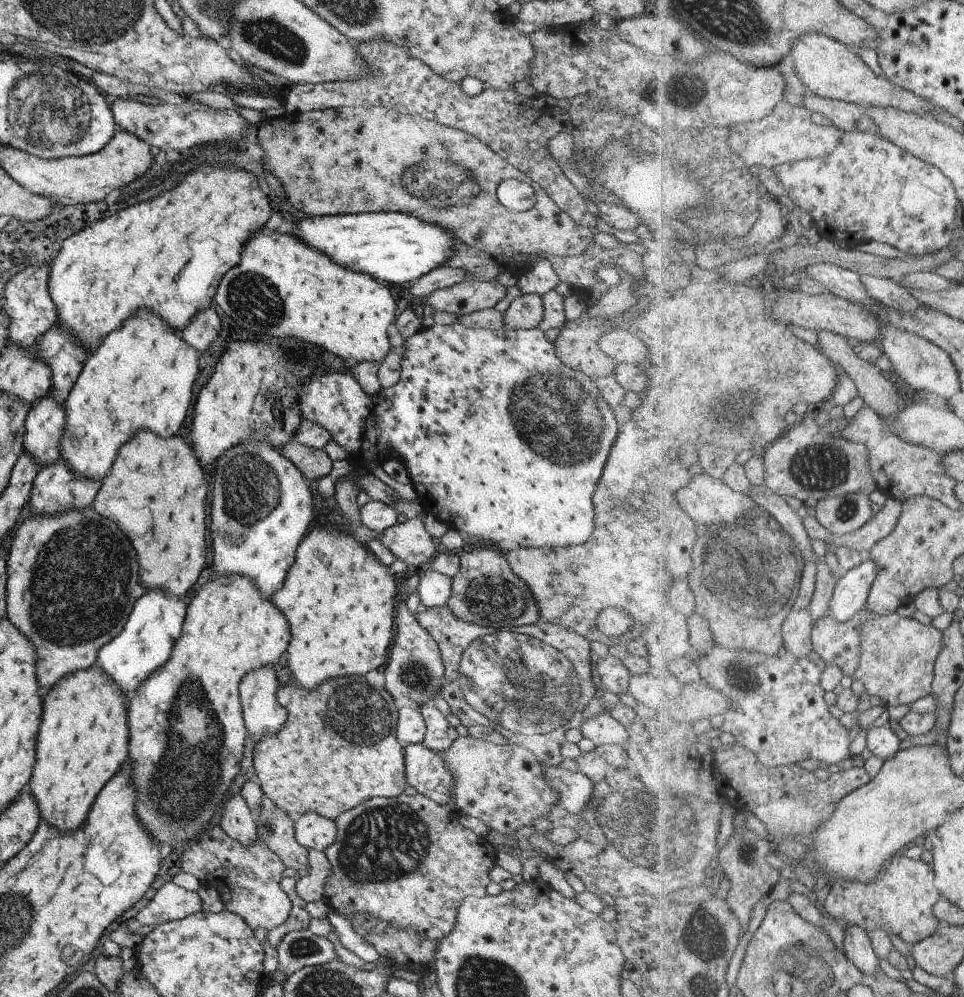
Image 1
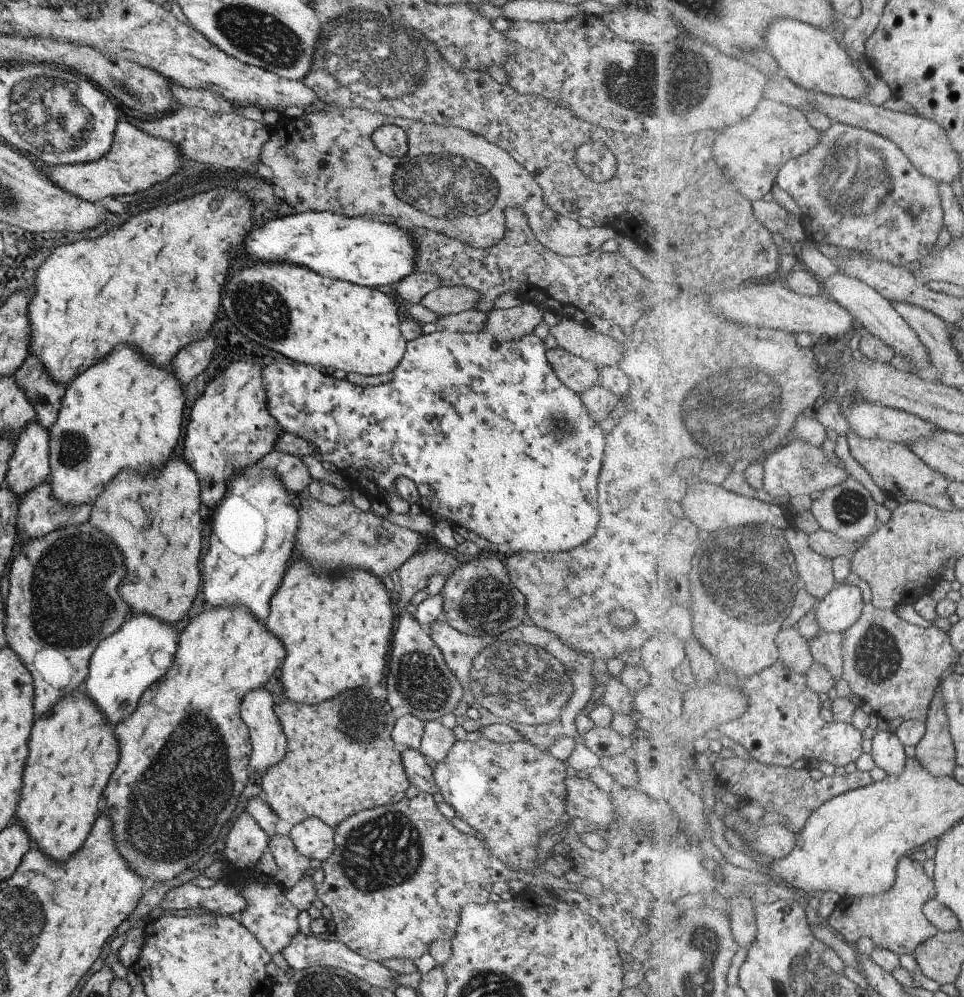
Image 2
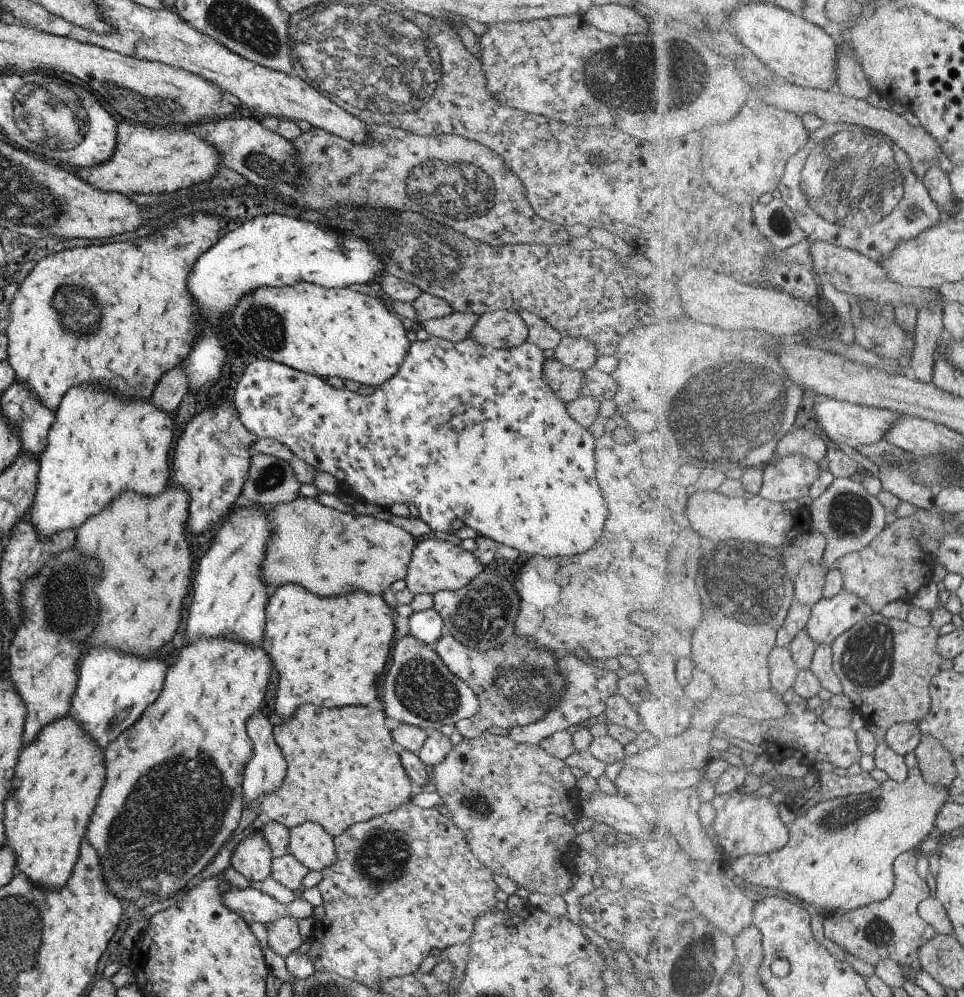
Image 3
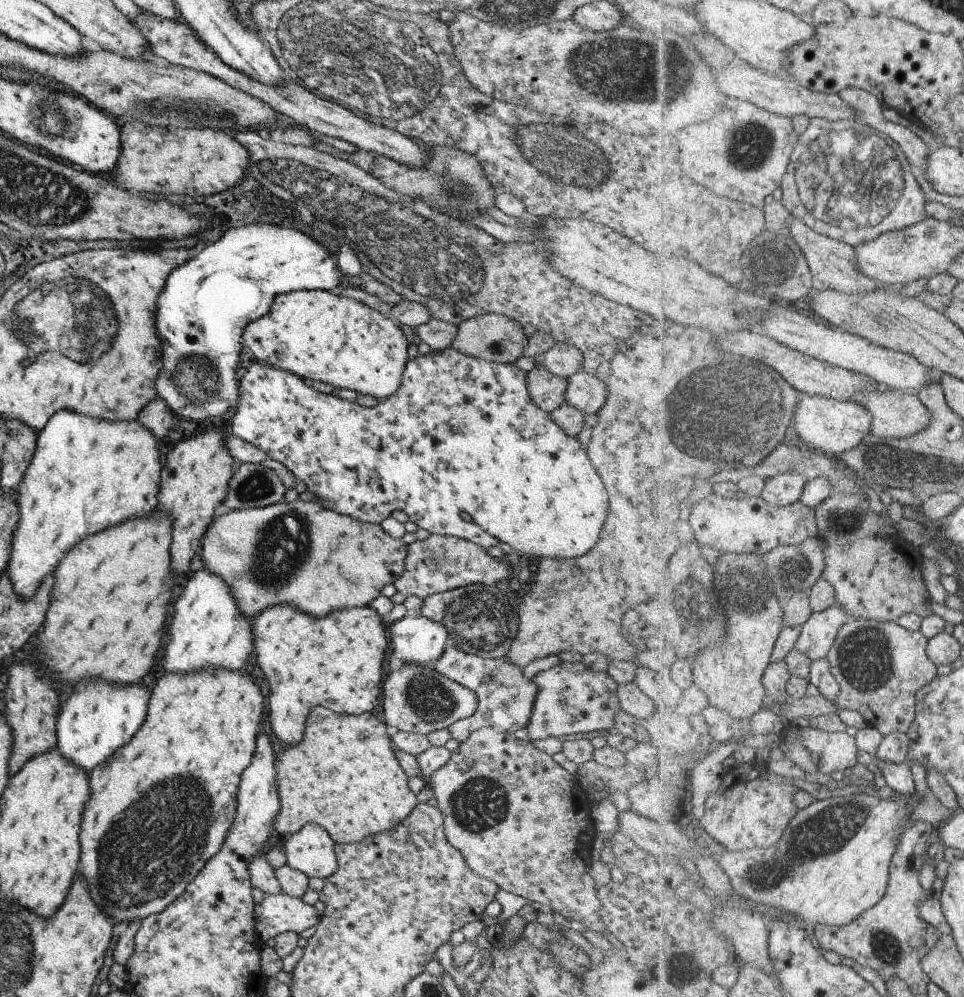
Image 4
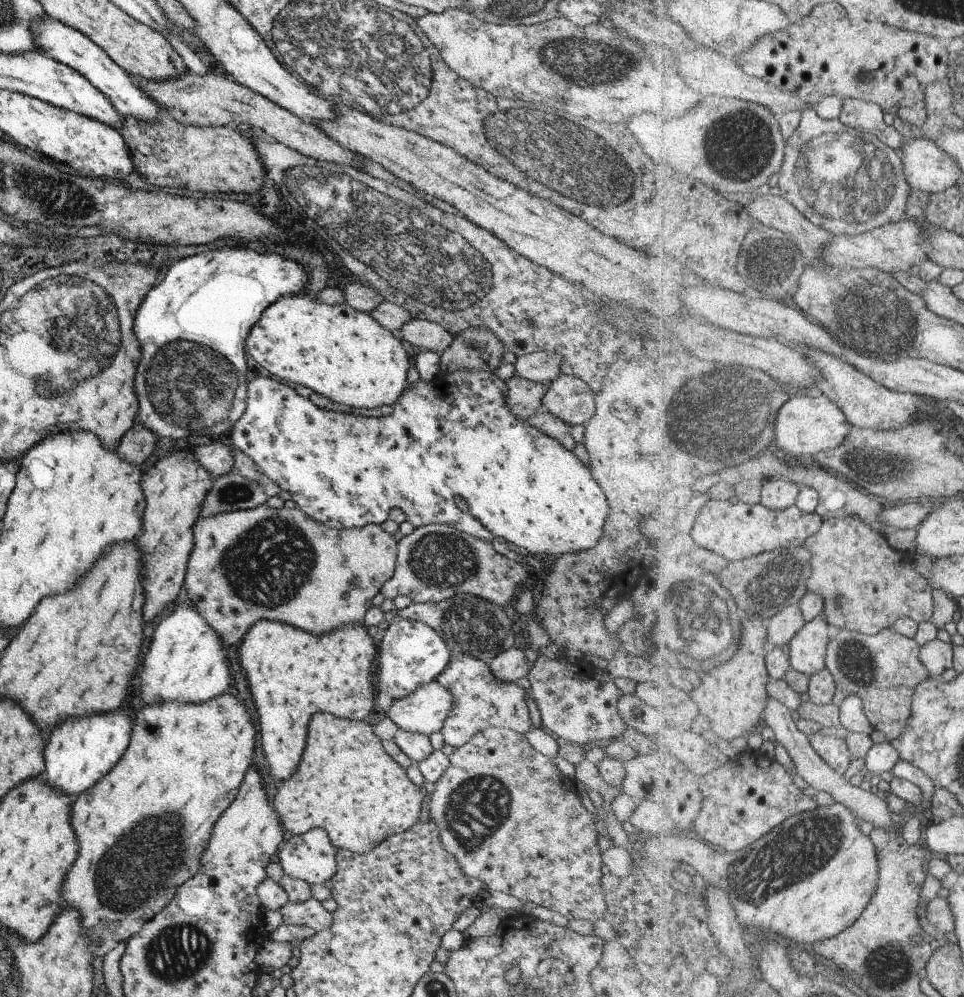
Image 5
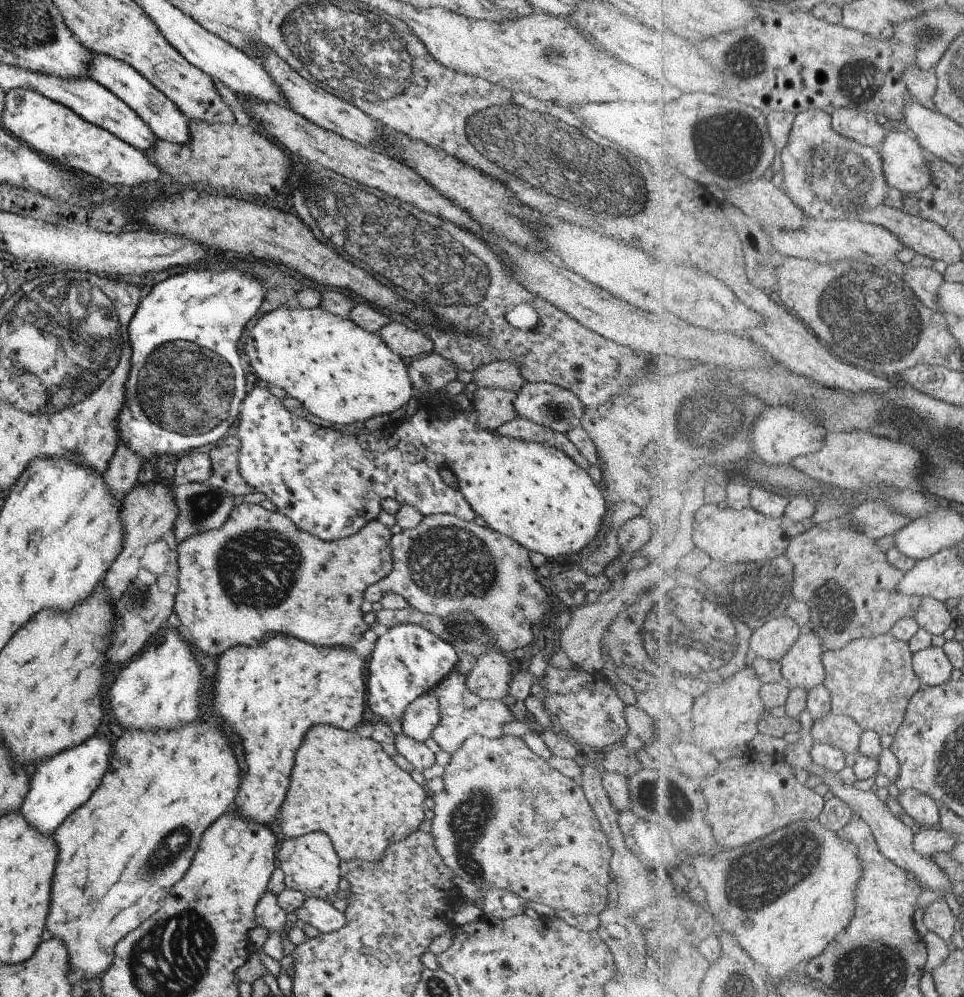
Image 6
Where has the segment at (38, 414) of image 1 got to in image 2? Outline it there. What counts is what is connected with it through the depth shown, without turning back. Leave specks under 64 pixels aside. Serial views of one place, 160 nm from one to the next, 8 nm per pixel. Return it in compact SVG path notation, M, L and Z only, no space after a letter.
M35 421L27 422L14 440L14 451L5 475L7 486L20 498L30 488L48 480L48 430Z

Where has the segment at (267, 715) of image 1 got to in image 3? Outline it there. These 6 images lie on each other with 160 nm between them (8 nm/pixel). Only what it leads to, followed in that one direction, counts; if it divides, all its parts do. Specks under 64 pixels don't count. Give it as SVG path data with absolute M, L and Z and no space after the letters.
M259 710L250 714L248 720L245 721L245 730L252 742L252 755L244 766L241 783L243 803L248 803L275 790L282 783L286 773L286 762L274 741L271 724Z

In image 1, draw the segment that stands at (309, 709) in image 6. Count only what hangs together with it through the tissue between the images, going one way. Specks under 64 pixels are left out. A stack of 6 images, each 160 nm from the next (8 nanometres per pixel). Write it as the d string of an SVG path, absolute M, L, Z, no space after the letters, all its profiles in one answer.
M339 524L332 525L331 530L325 530L324 527L312 528L308 530L306 536L303 537L296 548L295 560L289 567L282 585L270 596L269 601L277 607L277 610L285 616L291 630L291 640L289 640L287 651L287 664L291 674L294 678L294 684L303 687L304 689L311 689L317 686L319 682L323 682L325 678L351 676L351 674L365 674L369 670L379 668L383 662L387 660L387 650L389 644L393 641L393 612L395 612L395 593L397 586L395 586L395 577L389 573L388 565L379 561L368 547L364 547L357 539L352 537L351 533L341 530Z

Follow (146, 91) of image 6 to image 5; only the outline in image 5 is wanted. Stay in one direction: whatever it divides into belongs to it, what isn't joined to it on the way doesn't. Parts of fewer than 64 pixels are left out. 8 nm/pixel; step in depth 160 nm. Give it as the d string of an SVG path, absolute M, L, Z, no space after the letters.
M43 15L40 19L29 21L28 31L33 44L41 53L68 66L71 70L77 71L89 84L92 84L109 99L113 108L122 117L132 116L150 123L156 121L156 118L163 114L164 109L145 96L145 93L142 93L131 82L129 74L117 66L96 44L93 44L90 38L83 36L78 30L64 25L50 16Z

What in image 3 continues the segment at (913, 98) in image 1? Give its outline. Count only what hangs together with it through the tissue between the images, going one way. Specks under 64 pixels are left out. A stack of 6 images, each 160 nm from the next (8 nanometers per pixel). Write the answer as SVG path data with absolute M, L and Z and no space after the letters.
M749 4L741 6L729 18L729 25L735 29L736 38L749 48L773 73L784 77L788 82L803 88L820 88L829 90L833 84L838 85L838 72L836 45L821 26L811 24L800 13L790 11L788 8L773 6L773 4Z

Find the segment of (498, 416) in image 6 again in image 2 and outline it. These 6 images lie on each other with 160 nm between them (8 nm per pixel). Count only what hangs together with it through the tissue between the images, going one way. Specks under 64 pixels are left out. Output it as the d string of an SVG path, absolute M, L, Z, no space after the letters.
M559 346L546 350L546 359L556 374L555 378L571 392L580 395L596 385L598 370L591 361Z

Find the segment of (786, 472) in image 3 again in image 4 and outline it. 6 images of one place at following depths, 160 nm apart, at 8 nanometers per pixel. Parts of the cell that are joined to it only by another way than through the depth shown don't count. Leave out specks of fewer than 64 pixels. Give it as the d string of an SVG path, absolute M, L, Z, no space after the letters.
M787 471L766 479L762 497L772 505L784 507L799 501L807 484L803 474Z

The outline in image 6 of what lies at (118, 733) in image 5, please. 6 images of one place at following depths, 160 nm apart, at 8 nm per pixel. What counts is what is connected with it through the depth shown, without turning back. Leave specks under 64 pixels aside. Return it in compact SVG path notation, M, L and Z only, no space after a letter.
M95 734L78 746L63 750L47 758L45 762L37 764L29 780L29 790L19 808L19 814L27 822L27 826L37 830L39 834L53 835L57 826L65 820L65 816L85 803L91 792L99 786L99 780L108 768L107 760L112 743L103 734Z

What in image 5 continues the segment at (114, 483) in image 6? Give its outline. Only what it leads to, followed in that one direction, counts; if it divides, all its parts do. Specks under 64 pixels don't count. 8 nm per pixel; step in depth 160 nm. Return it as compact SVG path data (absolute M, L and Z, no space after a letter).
M135 420L120 438L115 452L127 462L139 466L153 452L156 434Z

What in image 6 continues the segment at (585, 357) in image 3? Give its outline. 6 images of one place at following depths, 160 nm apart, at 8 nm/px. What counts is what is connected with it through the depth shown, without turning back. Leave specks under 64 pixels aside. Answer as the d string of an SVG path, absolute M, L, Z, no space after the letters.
M503 361L477 366L471 372L471 382L475 383L477 389L495 388L495 390L517 391L526 383L526 380L521 378L517 362Z

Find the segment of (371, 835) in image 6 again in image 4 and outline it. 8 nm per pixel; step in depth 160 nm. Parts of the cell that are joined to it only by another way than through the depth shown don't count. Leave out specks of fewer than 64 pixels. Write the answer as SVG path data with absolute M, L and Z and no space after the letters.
M321 707L313 708L304 724L301 740L283 748L275 756L280 807L273 817L272 830L277 838L295 834L304 824L315 823L325 829L334 843L354 843L366 836L388 831L417 804L417 798L407 784L408 776L389 747L391 738L385 733L383 721L377 720L370 712L346 715Z

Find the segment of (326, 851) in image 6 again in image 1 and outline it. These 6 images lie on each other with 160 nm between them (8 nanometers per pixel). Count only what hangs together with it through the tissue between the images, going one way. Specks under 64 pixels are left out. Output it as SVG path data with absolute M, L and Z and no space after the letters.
M314 812L302 814L294 821L295 840L307 850L323 850L335 840L334 821Z

